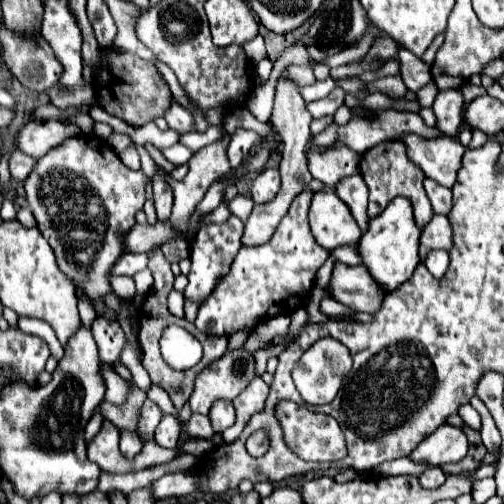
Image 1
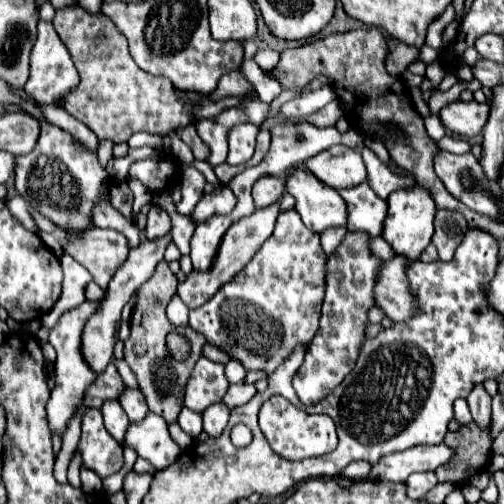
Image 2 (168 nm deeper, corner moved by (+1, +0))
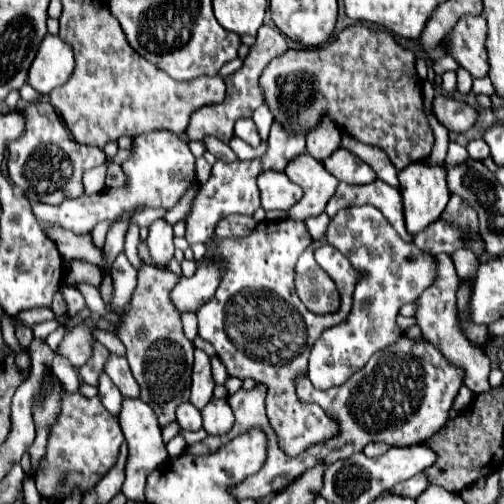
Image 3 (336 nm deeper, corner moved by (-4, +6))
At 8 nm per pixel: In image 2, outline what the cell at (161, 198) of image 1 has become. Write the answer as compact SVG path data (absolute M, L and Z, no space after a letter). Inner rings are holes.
M151 206L149 216L147 216L147 238L153 240L157 236L163 236L171 230L171 218L169 214L159 208L159 206Z

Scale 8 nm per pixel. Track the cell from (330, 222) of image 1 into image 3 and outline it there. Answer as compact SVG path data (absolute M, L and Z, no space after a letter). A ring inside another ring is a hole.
M300 154L300 158L288 162L284 174L304 190L302 200L286 214L286 218L292 220L306 220L322 214L338 186L338 180L332 178L332 174L324 170L324 164L310 154Z

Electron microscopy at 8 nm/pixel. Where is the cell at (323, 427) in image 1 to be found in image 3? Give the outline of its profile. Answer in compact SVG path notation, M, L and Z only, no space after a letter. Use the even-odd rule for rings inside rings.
M264 220L252 230L252 234L244 238L210 238L206 244L206 254L196 260L200 266L202 262L220 262L224 268L224 274L220 278L220 284L216 288L216 294L212 300L208 300L198 310L198 322L200 322L200 336L208 340L214 348L218 358L228 370L228 376L236 376L240 380L252 378L256 384L264 384L268 388L266 394L266 410L268 418L272 422L272 428L276 430L280 448L290 454L298 456L306 448L310 448L316 442L324 442L338 434L338 424L316 404L304 404L300 402L296 394L296 378L300 374L306 374L308 368L308 356L314 346L314 342L320 338L324 328L340 324L344 318L348 318L352 310L352 290L340 290L340 310L336 314L318 316L312 314L298 298L294 290L294 266L300 254L312 244L312 238L304 226L304 222L294 220Z

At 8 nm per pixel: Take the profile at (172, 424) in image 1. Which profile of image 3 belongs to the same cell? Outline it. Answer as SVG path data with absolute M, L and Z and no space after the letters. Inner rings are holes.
M124 398L122 400L122 410L118 414L118 422L120 428L124 432L124 438L130 446L130 456L128 456L128 464L126 464L126 480L122 484L122 492L128 500L134 502L144 502L144 484L146 484L146 476L160 466L160 462L164 462L168 458L166 446L162 442L162 428L158 424L158 418L154 414L154 410L142 402L140 398Z

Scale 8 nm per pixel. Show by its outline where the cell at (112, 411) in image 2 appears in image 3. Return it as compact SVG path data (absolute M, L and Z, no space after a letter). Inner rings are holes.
M106 372L100 374L98 378L98 396L104 404L104 408L110 412L110 414L118 414L120 412L120 406L122 406L122 394L120 390L114 386L114 382L108 378Z

